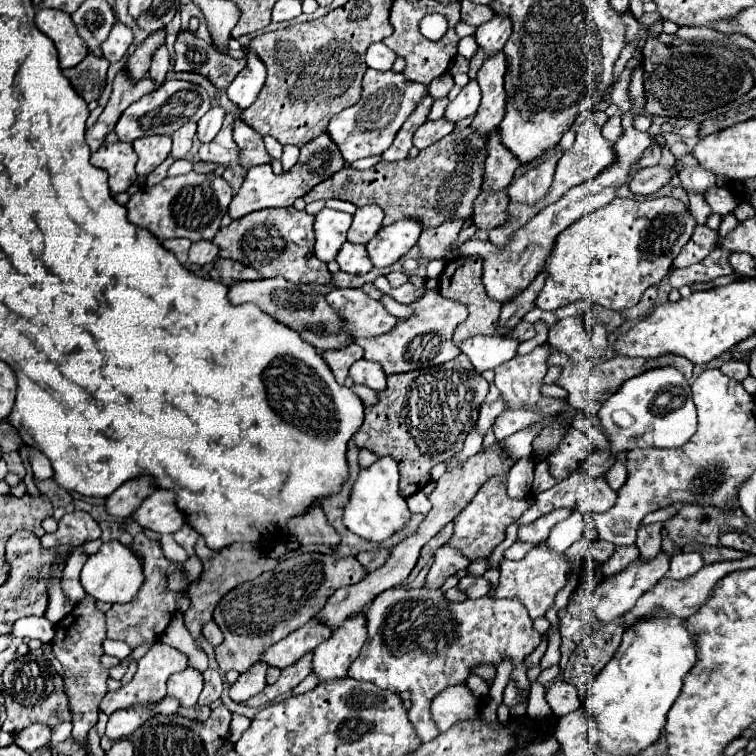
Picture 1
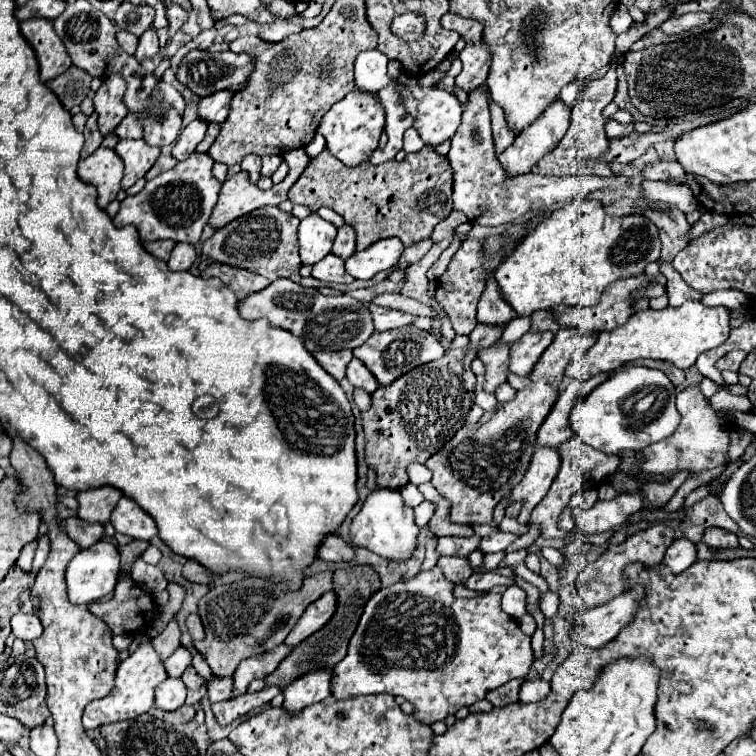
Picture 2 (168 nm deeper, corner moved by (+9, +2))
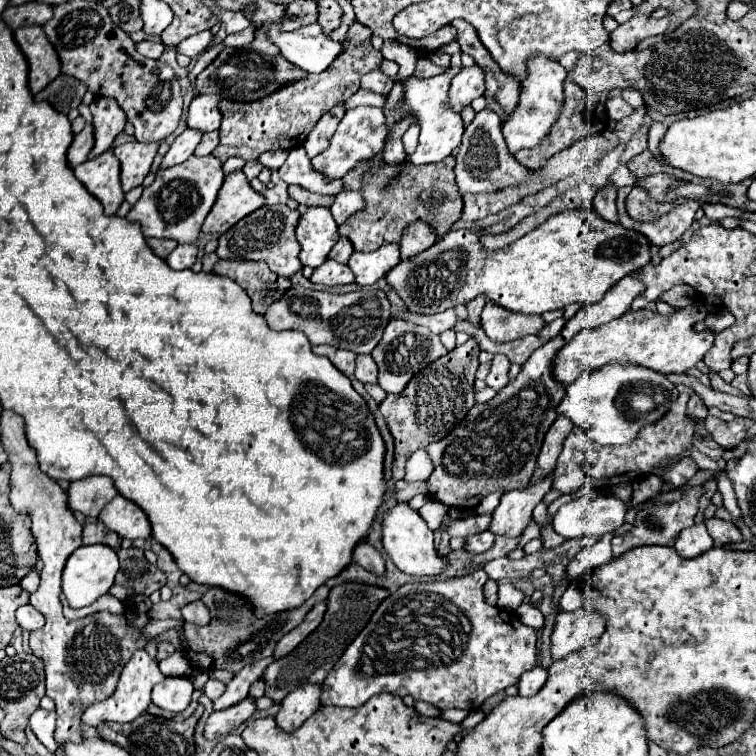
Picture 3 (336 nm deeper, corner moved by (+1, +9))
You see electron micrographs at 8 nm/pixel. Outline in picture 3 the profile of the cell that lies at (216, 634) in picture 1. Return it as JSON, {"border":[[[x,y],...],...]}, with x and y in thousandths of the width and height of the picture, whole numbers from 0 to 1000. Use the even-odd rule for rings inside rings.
{"border":[[[266,794],[247,799],[239,810],[242,810],[245,823],[255,823],[261,828],[271,828],[276,823],[276,807],[274,807],[274,802]]]}

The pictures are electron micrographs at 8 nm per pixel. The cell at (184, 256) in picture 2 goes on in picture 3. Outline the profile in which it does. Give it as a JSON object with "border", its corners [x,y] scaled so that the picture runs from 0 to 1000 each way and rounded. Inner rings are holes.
{"border":[[[237,323],[224,339],[221,339],[221,349],[229,357],[242,357],[242,354],[253,354],[258,349],[258,339],[261,339],[261,325],[258,323]]]}

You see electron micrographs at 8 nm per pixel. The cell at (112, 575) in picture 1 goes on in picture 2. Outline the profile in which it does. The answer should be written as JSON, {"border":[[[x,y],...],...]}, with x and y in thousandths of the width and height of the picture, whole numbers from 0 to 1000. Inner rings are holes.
{"border":[[[131,716],[120,721],[118,726],[104,729],[86,753],[86,769],[89,769],[89,790],[99,800],[118,800],[123,795],[131,795],[136,787],[147,784],[155,774],[155,755],[157,755],[157,729],[144,716]]]}

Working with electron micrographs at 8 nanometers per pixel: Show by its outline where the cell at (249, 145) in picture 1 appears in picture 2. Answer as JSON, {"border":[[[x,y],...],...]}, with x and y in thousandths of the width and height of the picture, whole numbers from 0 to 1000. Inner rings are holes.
{"border":[[[327,205],[319,213],[319,224],[332,231],[335,242],[340,242],[343,239],[343,229],[345,229],[345,208],[343,205]]]}

